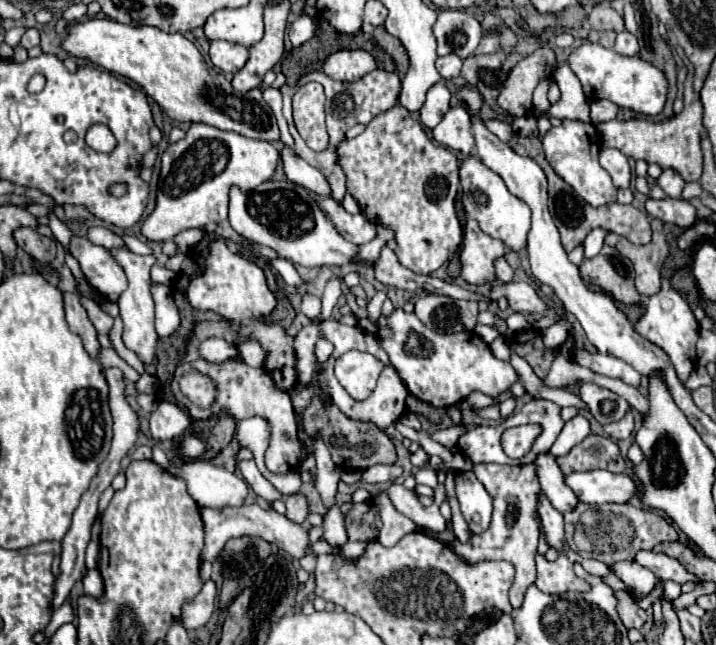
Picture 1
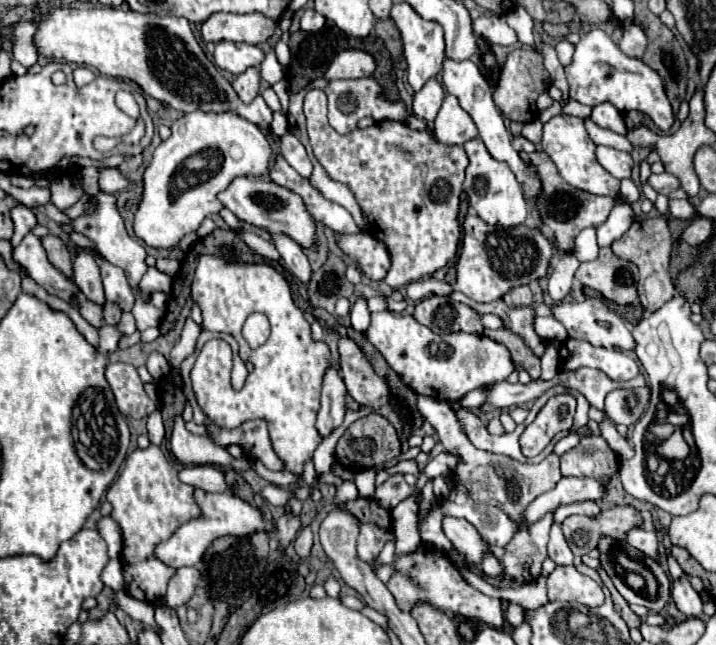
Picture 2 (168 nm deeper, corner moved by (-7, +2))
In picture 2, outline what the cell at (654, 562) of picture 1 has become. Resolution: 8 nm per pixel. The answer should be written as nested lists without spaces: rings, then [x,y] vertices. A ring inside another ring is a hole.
[[[633,528],[633,530],[629,532],[629,536],[627,536],[627,542],[629,542],[633,548],[641,550],[645,556],[649,556],[649,558],[653,558],[653,560],[657,558],[659,542],[657,542],[655,532],[647,532],[647,530],[643,530],[643,528]]]

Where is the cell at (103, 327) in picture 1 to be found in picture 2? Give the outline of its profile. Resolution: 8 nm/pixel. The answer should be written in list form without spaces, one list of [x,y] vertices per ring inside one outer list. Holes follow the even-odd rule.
[[[79,252],[77,254],[75,264],[73,264],[73,280],[79,286],[79,290],[87,296],[87,300],[91,300],[99,306],[105,304],[99,266],[95,264],[95,260],[89,252]]]

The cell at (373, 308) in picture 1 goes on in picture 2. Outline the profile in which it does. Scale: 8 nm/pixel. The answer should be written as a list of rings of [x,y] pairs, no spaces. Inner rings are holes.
[[[309,90],[305,96],[303,112],[307,118],[307,132],[311,148],[319,164],[327,170],[333,180],[347,184],[357,198],[357,204],[367,218],[369,232],[381,240],[391,254],[391,270],[385,276],[385,284],[393,290],[431,276],[435,270],[453,262],[461,242],[459,224],[459,196],[463,190],[463,178],[467,168],[467,154],[463,146],[449,146],[437,142],[427,130],[413,130],[403,122],[383,120],[365,130],[353,130],[339,134],[327,122],[327,94],[323,90]]]

